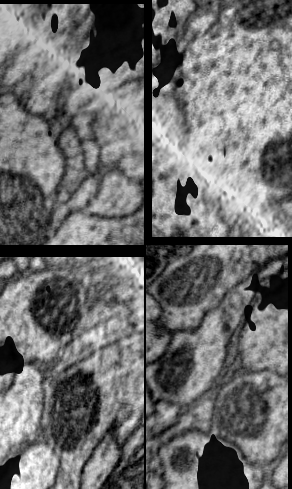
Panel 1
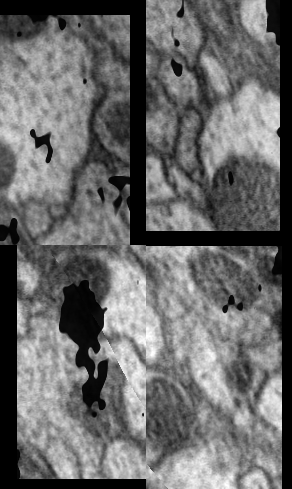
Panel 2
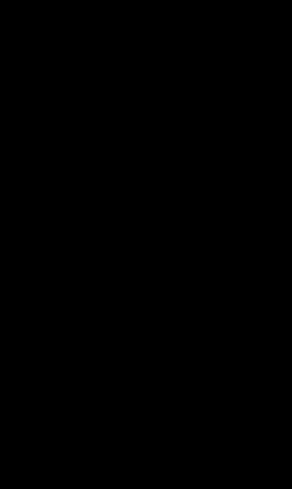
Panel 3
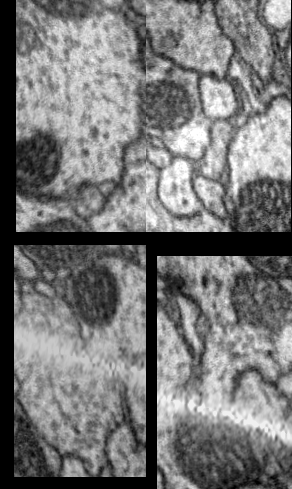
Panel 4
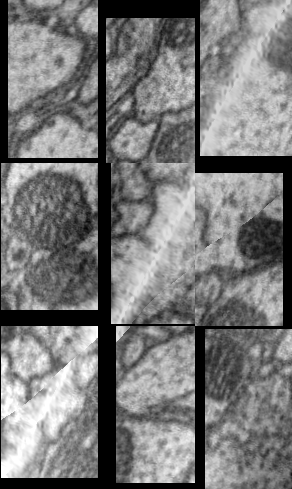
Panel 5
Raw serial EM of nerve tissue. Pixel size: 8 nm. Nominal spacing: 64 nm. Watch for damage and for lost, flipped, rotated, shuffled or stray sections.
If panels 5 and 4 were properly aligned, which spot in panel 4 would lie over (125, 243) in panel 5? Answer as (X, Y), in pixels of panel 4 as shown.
(211, 223)

